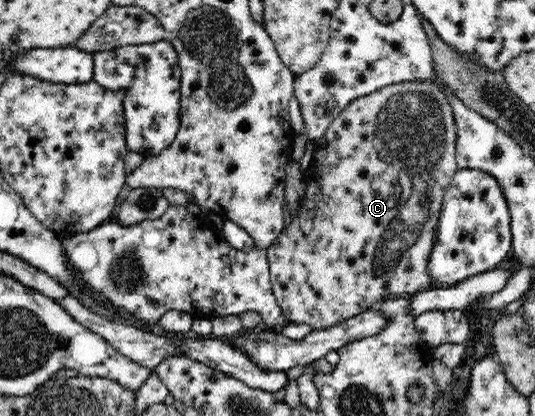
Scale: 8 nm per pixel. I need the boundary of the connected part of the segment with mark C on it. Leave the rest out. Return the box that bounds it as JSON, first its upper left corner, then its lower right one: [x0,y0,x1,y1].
[265,80,458,331]

